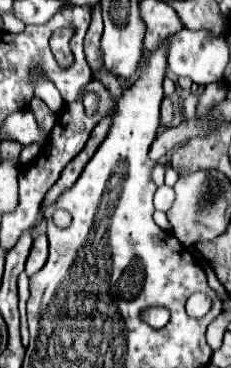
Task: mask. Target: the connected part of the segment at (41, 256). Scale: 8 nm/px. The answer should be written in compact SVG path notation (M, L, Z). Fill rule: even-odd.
M41 234L35 238L33 242L33 248L31 248L31 254L27 258L27 264L25 264L25 272L27 276L39 272L43 266L45 266L45 260L47 260L47 248L49 248L49 242L47 242L47 236Z

